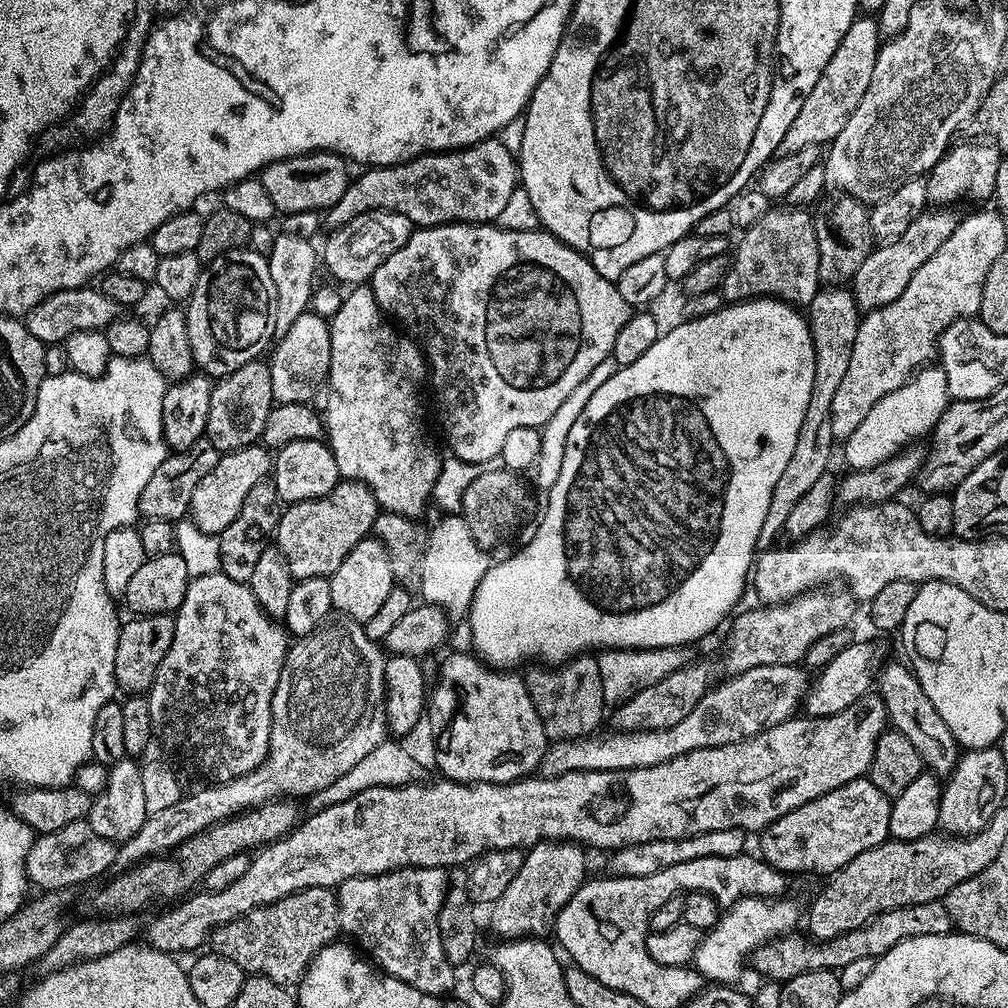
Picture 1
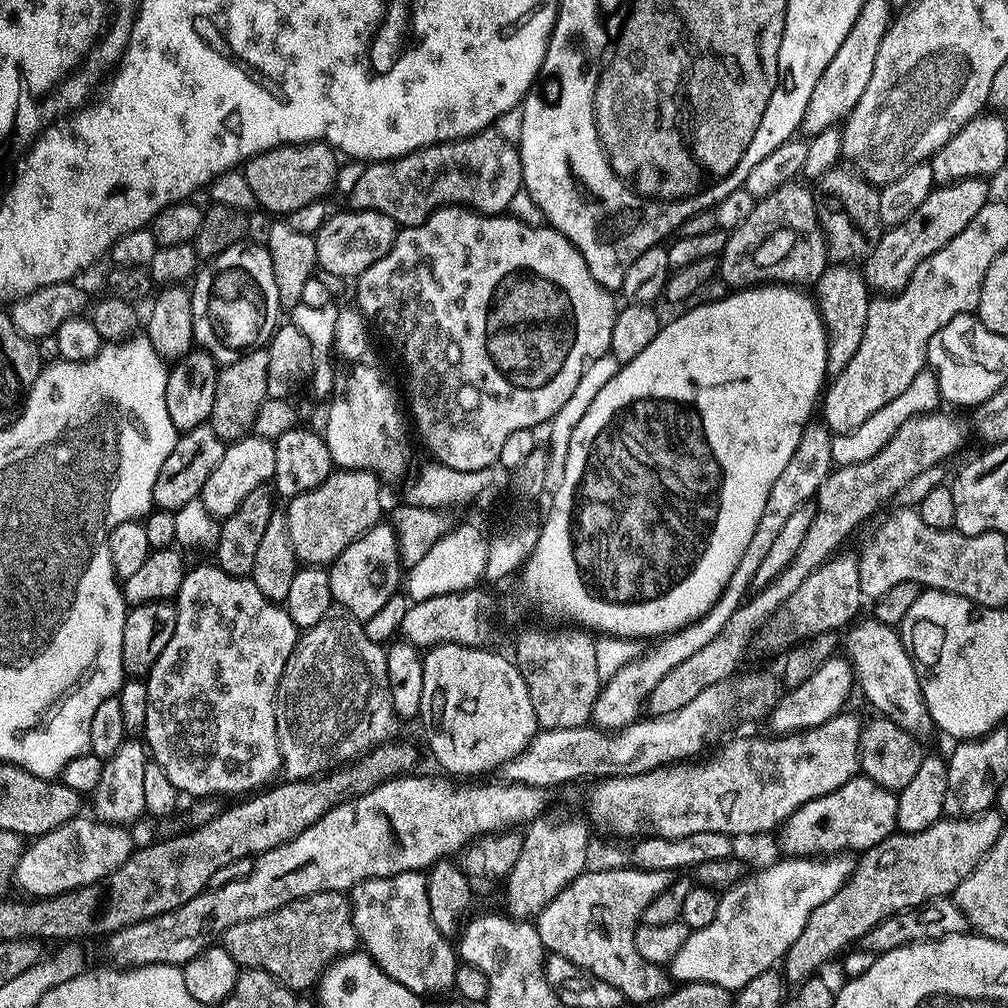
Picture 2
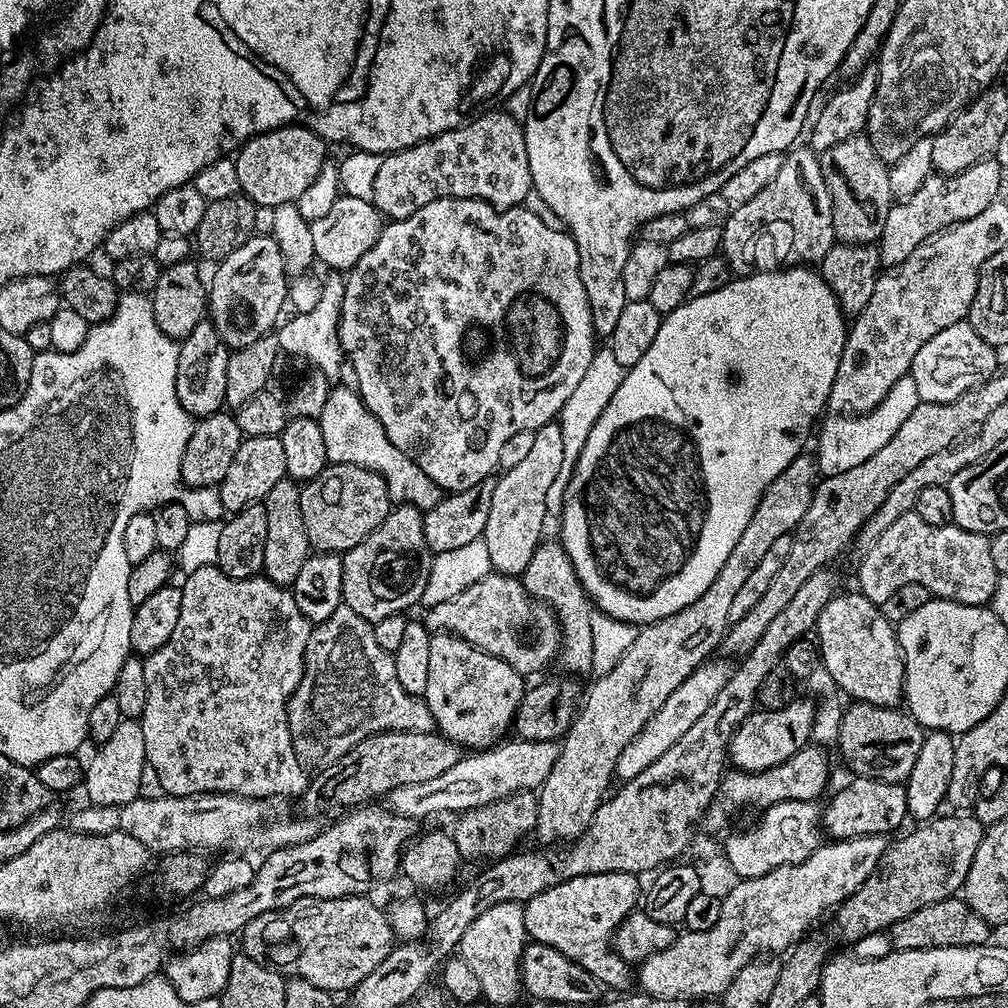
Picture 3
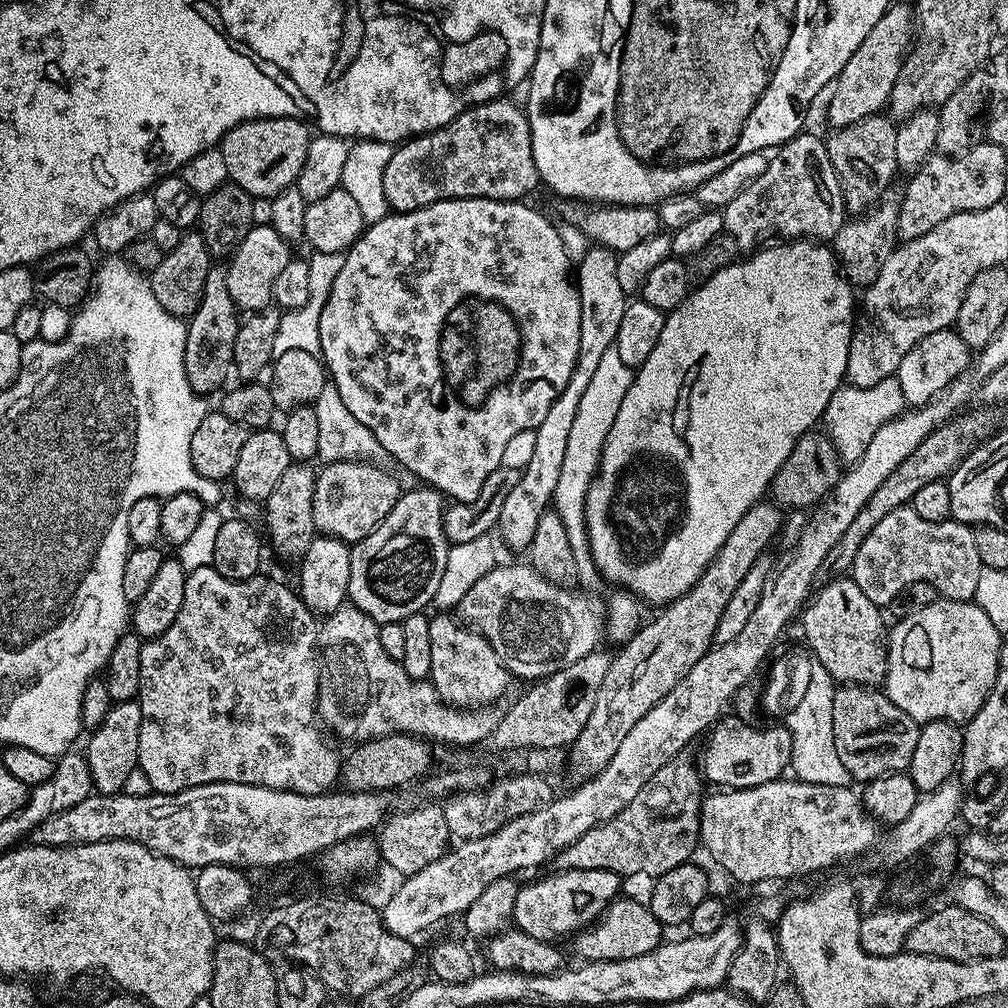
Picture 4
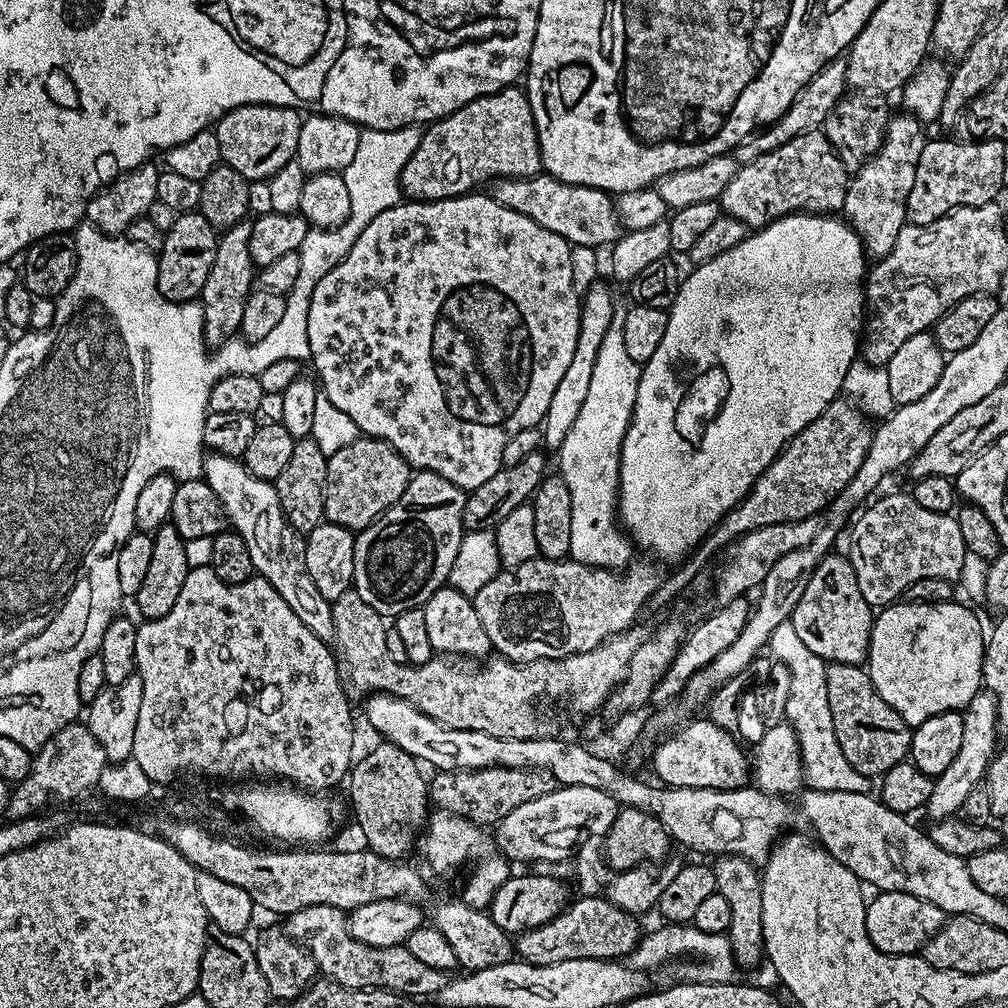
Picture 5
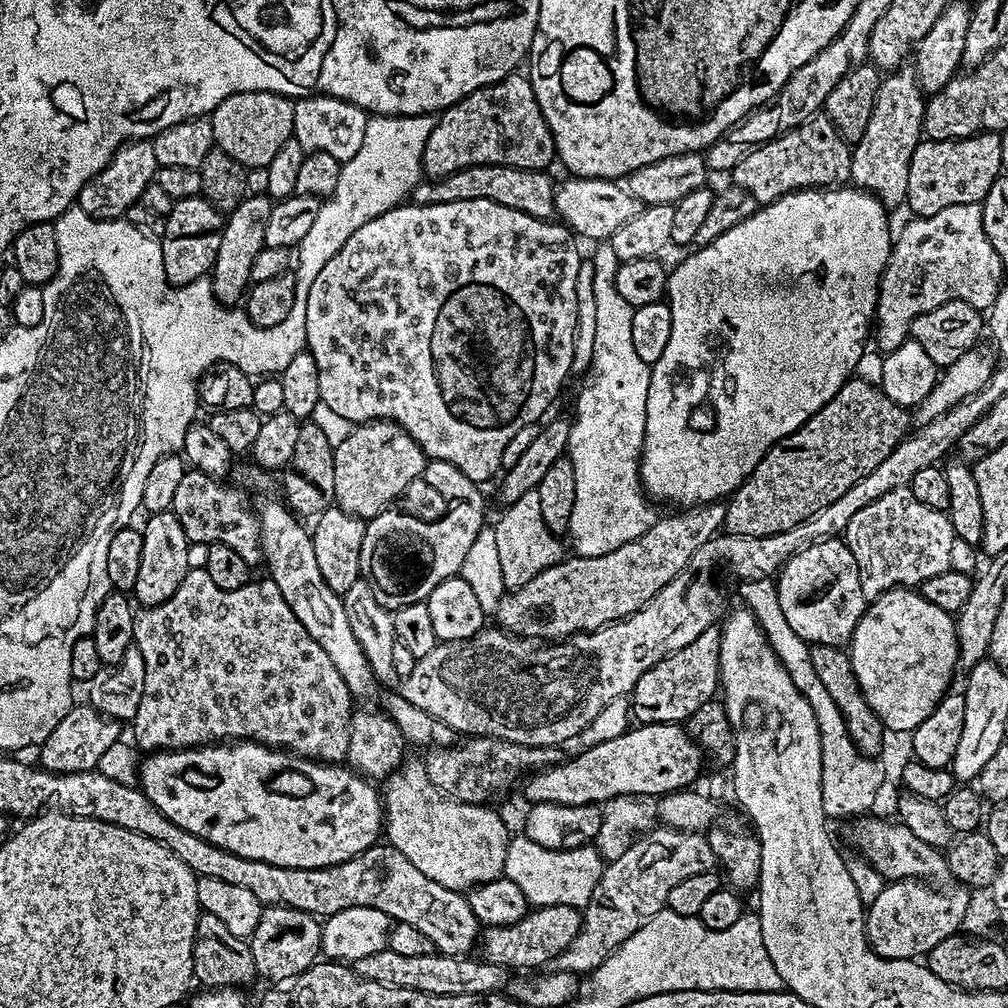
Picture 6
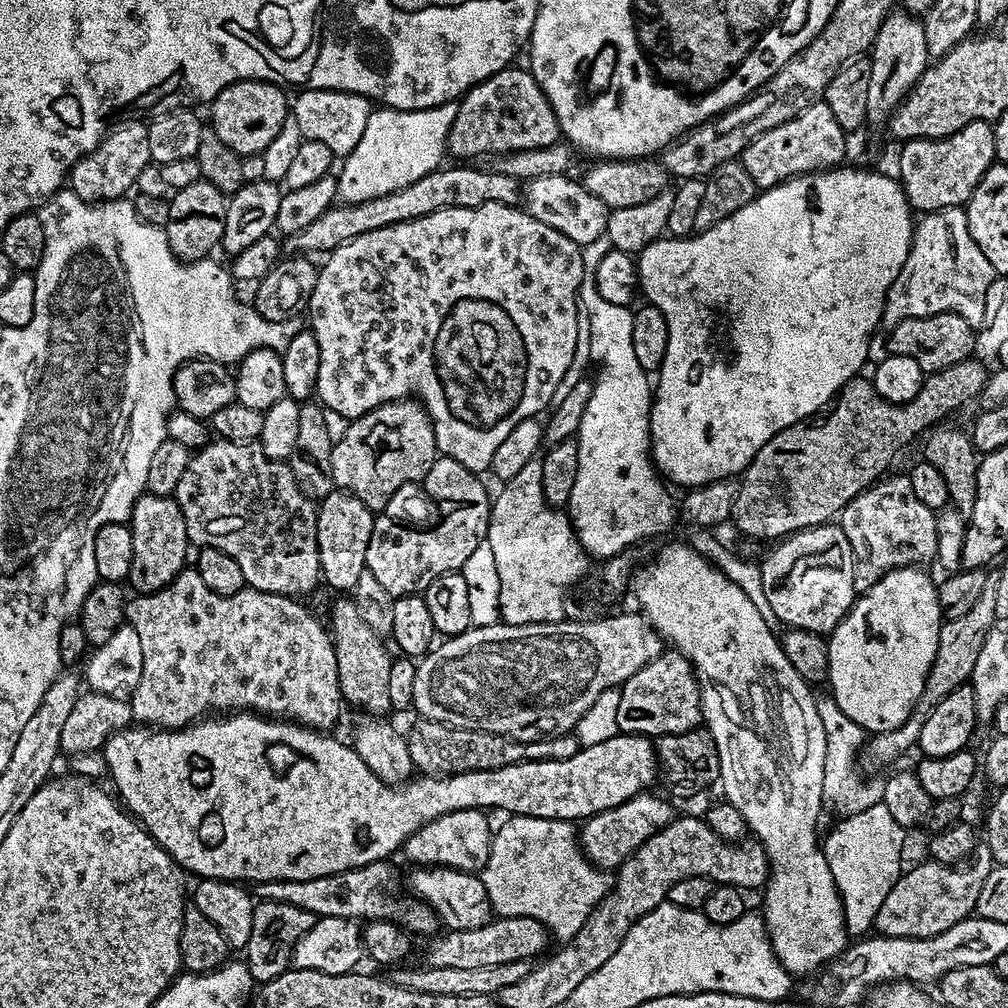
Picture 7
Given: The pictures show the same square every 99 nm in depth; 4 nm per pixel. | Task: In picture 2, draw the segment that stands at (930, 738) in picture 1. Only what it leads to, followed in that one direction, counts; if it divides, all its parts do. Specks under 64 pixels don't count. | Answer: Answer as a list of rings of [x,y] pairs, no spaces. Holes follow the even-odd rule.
[[[875,618],[867,619],[853,623],[847,629],[848,637],[844,636],[842,640],[842,652],[844,650],[843,655],[850,665],[855,687],[858,692],[860,688],[861,694],[880,711],[877,713],[883,719],[892,720],[912,736],[924,738],[928,731],[933,731],[934,725],[924,702],[920,676],[916,673],[912,656],[904,649],[896,628],[880,624]]]

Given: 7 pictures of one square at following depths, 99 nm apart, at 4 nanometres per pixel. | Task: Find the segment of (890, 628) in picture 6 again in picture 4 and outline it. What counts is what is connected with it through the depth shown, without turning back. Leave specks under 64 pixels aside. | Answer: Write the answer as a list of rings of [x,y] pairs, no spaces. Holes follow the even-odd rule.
[[[941,598],[914,614],[899,617],[893,624],[896,625],[893,628],[891,625],[890,628],[890,635],[888,637],[888,669],[884,675],[884,683],[882,685],[883,691],[890,698],[890,702],[894,702],[894,706],[898,706],[898,710],[905,712],[911,720],[916,721],[921,726],[929,724],[932,720],[950,720],[952,723],[959,725],[963,725],[965,722],[972,720],[974,714],[978,714],[982,702],[986,702],[986,698],[994,686],[994,678],[998,674],[998,658],[1000,657],[1002,634],[994,626],[994,622],[990,622],[990,617],[986,614],[986,610],[982,610],[979,604],[975,602],[945,600]]]

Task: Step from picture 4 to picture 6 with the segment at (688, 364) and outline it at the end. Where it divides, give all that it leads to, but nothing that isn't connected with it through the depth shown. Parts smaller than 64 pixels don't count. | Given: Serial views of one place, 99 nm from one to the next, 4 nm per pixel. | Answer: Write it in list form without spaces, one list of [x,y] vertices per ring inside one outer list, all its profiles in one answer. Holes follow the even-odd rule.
[[[840,186],[835,190],[801,190],[799,192],[791,192],[782,198],[778,198],[772,204],[765,204],[759,210],[752,213],[738,226],[734,226],[734,230],[728,230],[726,234],[722,234],[722,238],[716,238],[714,242],[710,242],[704,248],[696,248],[692,253],[681,262],[675,269],[674,267],[668,274],[668,290],[666,293],[666,302],[670,306],[670,342],[666,342],[666,350],[662,350],[662,358],[658,358],[658,362],[654,362],[650,367],[650,388],[648,397],[646,398],[646,422],[644,430],[644,445],[640,449],[640,483],[647,495],[653,501],[656,500],[673,500],[674,503],[680,504],[681,509],[688,509],[701,504],[711,504],[713,502],[723,501],[732,495],[740,484],[754,470],[754,466],[758,466],[758,462],[762,462],[762,458],[775,446],[782,438],[786,438],[794,430],[798,430],[809,420],[815,412],[822,410],[822,406],[826,406],[826,402],[830,402],[830,398],[834,398],[834,394],[838,394],[838,390],[850,379],[855,373],[858,366],[858,358],[862,358],[862,354],[866,351],[864,339],[869,339],[870,329],[874,324],[876,315],[876,295],[880,292],[880,279],[884,273],[884,268],[888,264],[888,259],[892,253],[894,243],[893,233],[888,233],[888,216],[883,204],[855,186]]]

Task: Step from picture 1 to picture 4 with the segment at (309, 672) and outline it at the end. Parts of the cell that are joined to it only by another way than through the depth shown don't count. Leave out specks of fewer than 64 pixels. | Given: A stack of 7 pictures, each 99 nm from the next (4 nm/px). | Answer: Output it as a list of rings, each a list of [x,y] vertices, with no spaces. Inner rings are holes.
[[[345,606],[334,610],[329,616],[323,617],[322,623],[318,628],[318,640],[321,645],[328,644],[328,649],[322,652],[322,667],[320,670],[320,685],[318,686],[318,694],[316,695],[316,711],[319,719],[322,721],[323,727],[333,732],[336,736],[341,736],[344,740],[352,740],[351,742],[363,742],[373,738],[382,736],[395,736],[397,734],[407,734],[417,738],[423,738],[425,741],[433,742],[437,740],[440,744],[474,744],[480,746],[486,737],[491,734],[496,726],[498,719],[497,713],[492,713],[491,707],[478,708],[469,710],[466,708],[453,708],[450,704],[445,704],[444,699],[436,693],[436,687],[428,680],[411,680],[406,674],[403,663],[394,658],[390,658],[390,654],[386,654],[386,650],[382,650],[382,638],[380,637],[380,625],[365,614],[362,610]]]

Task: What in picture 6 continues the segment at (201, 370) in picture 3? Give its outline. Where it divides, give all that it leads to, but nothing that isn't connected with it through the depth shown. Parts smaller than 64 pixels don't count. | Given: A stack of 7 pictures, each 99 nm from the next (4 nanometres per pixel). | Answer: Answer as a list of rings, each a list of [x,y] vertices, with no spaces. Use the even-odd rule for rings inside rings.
[[[247,195],[233,212],[227,213],[224,229],[220,232],[218,258],[210,273],[212,289],[219,304],[236,306],[245,299],[250,287],[250,266],[254,266],[254,258],[258,258],[265,247],[266,222],[270,222],[272,206],[273,201],[267,195]]]

